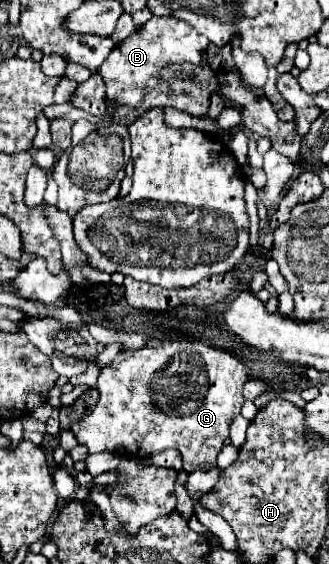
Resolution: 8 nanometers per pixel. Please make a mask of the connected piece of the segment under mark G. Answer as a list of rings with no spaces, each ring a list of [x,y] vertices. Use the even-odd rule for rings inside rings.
[[[152,341],[148,343],[144,349],[138,349],[138,351],[124,351],[120,353],[114,363],[106,369],[102,369],[100,377],[98,377],[98,391],[100,391],[100,399],[96,403],[96,407],[92,409],[92,413],[88,417],[84,417],[80,423],[72,425],[72,431],[76,435],[76,439],[80,441],[80,445],[84,445],[88,449],[88,455],[92,453],[104,453],[104,451],[110,451],[110,453],[118,453],[118,455],[130,455],[130,457],[150,457],[154,453],[160,453],[160,451],[166,451],[166,449],[178,449],[182,459],[184,459],[184,469],[186,473],[192,473],[194,469],[214,469],[216,467],[216,457],[220,453],[220,449],[224,447],[224,441],[228,437],[228,429],[230,429],[230,423],[232,419],[240,413],[240,407],[244,403],[244,397],[242,397],[242,387],[244,383],[248,381],[248,375],[246,375],[246,367],[240,363],[240,359],[220,347],[212,347],[212,345],[206,345],[202,341]]]

